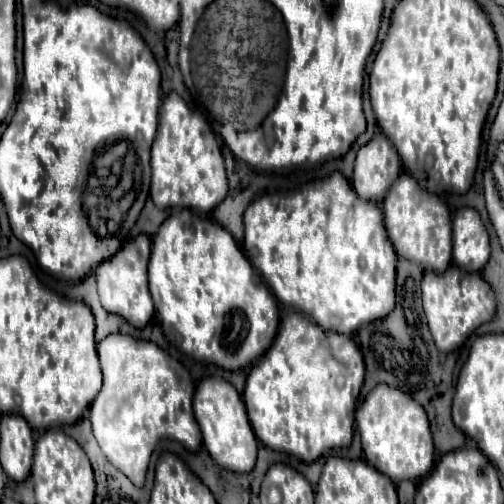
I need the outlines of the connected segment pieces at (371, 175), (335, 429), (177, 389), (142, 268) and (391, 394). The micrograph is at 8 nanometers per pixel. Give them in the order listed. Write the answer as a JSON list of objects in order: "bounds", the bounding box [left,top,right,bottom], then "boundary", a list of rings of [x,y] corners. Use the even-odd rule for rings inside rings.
[{"bounds":[352,131,402,203],"boundary":[[[376,131],[356,155],[352,187],[362,199],[380,203],[400,173],[402,163],[398,151],[382,131]]]},{"bounds":[244,311,364,463],"boundary":[[[288,311],[278,329],[274,345],[266,351],[266,357],[252,365],[246,379],[244,403],[248,411],[254,435],[270,449],[286,451],[310,463],[324,451],[336,447],[348,447],[354,433],[354,409],[364,381],[364,361],[356,341],[350,335],[326,333],[320,325],[314,325],[304,313]],[[328,359],[336,359],[340,365],[328,365]]]},{"bounds":[90,335,202,487],"boundary":[[[108,335],[98,343],[98,355],[104,385],[90,407],[94,437],[108,461],[126,473],[134,485],[142,487],[150,455],[162,437],[178,439],[192,451],[202,443],[192,411],[194,381],[186,367],[168,357],[156,343],[134,339],[132,335]]]},{"bounds":[94,233,154,329],"boundary":[[[140,233],[138,237],[134,237],[132,241],[122,245],[122,249],[118,249],[118,253],[114,257],[110,257],[110,261],[102,261],[102,265],[98,265],[98,269],[94,271],[98,295],[100,295],[104,309],[124,317],[130,325],[134,325],[138,329],[142,329],[154,313],[152,297],[150,297],[150,291],[148,291],[150,243],[152,243],[150,237],[146,233]]]},{"bounds":[356,385,434,481],"boundary":[[[376,385],[356,409],[356,427],[362,435],[362,449],[364,449],[366,461],[370,465],[374,465],[378,471],[386,473],[392,481],[402,481],[402,479],[418,481],[432,471],[434,443],[432,443],[432,433],[430,433],[430,423],[428,423],[426,411],[418,401],[414,401],[410,395],[402,393],[402,389],[390,389],[390,385]]]}]

